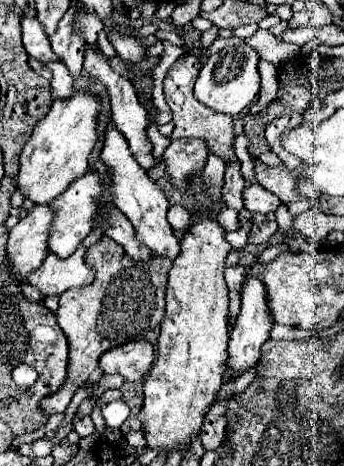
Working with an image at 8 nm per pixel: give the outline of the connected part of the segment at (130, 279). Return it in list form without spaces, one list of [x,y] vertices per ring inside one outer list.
[[[101,237],[87,249],[85,263],[95,271],[95,281],[89,287],[69,289],[59,299],[57,323],[69,343],[69,365],[65,383],[59,387],[59,391],[47,395],[39,403],[39,409],[47,417],[65,413],[77,387],[85,381],[95,383],[103,375],[99,357],[105,351],[133,339],[145,339],[145,333],[159,327],[161,319],[165,317],[165,287],[173,261],[152,255],[148,263],[135,263],[119,243]]]

